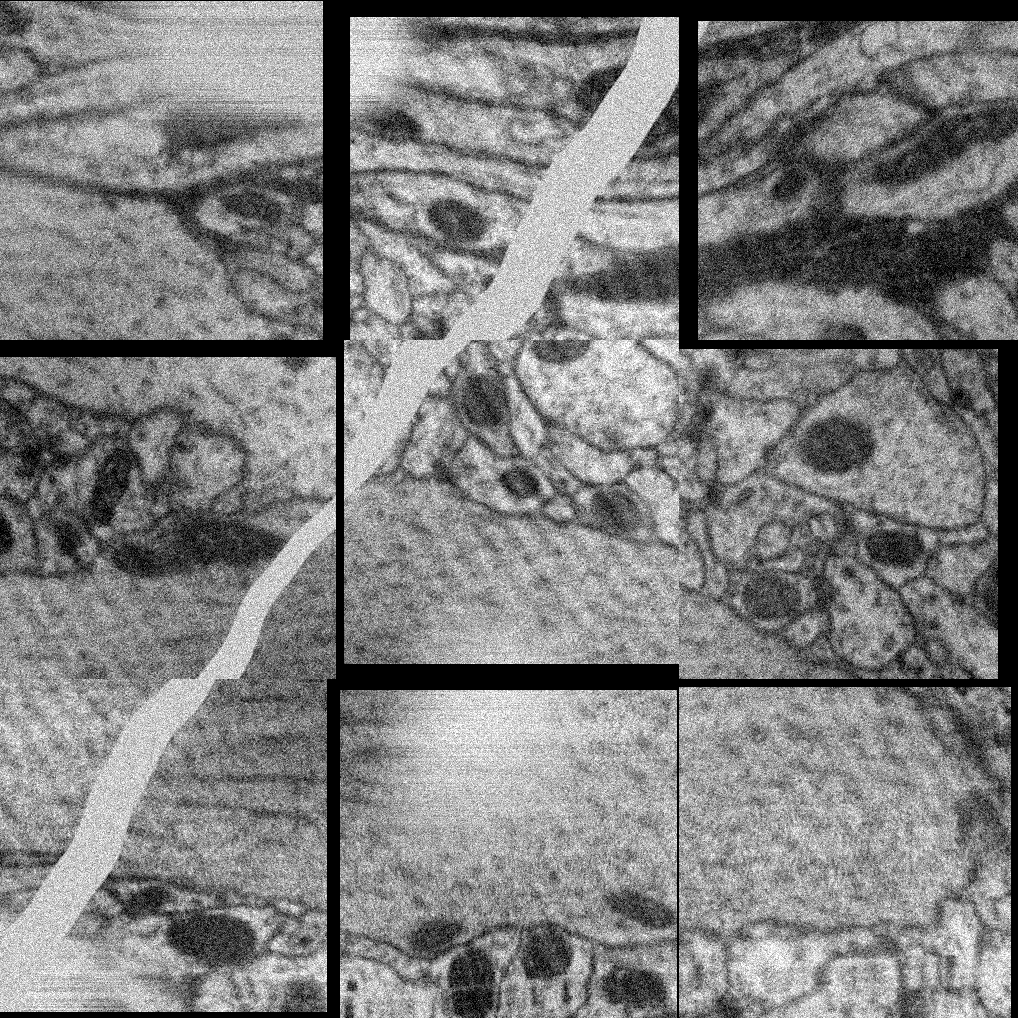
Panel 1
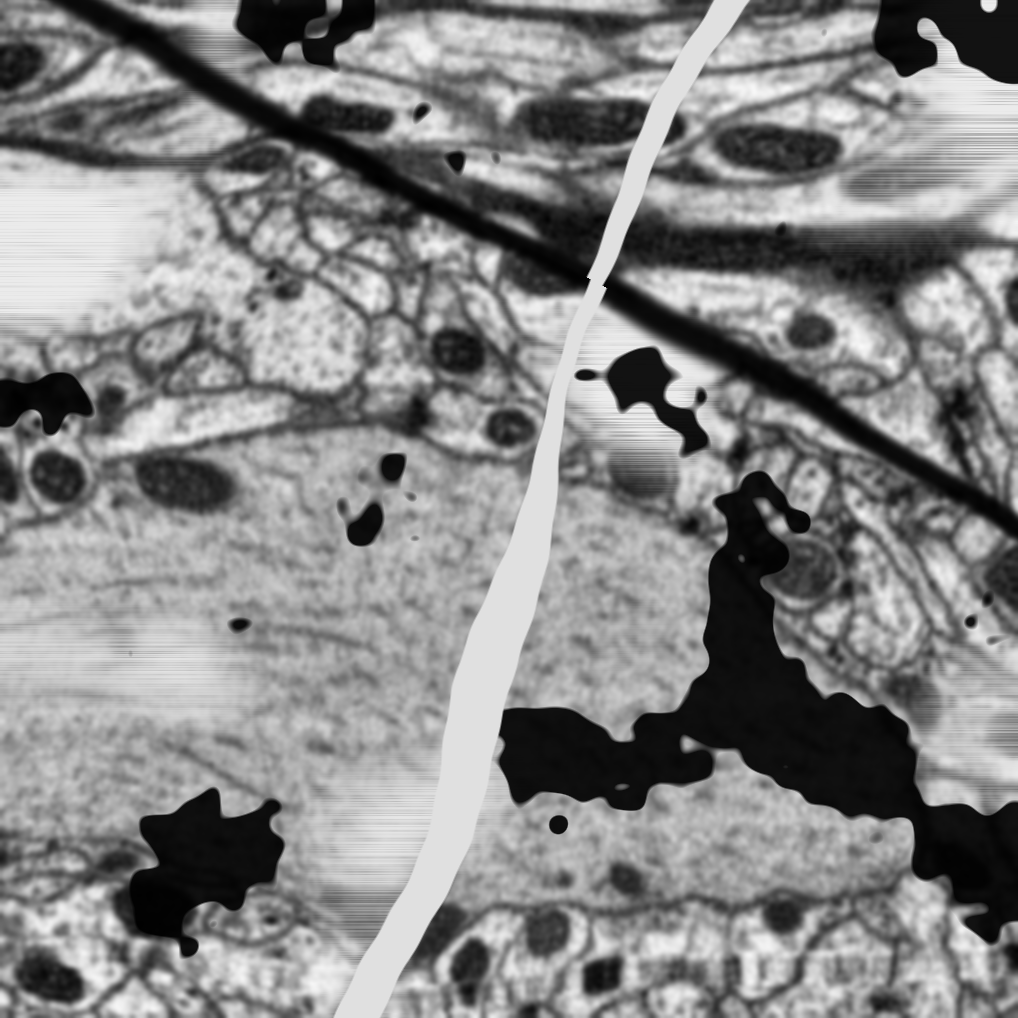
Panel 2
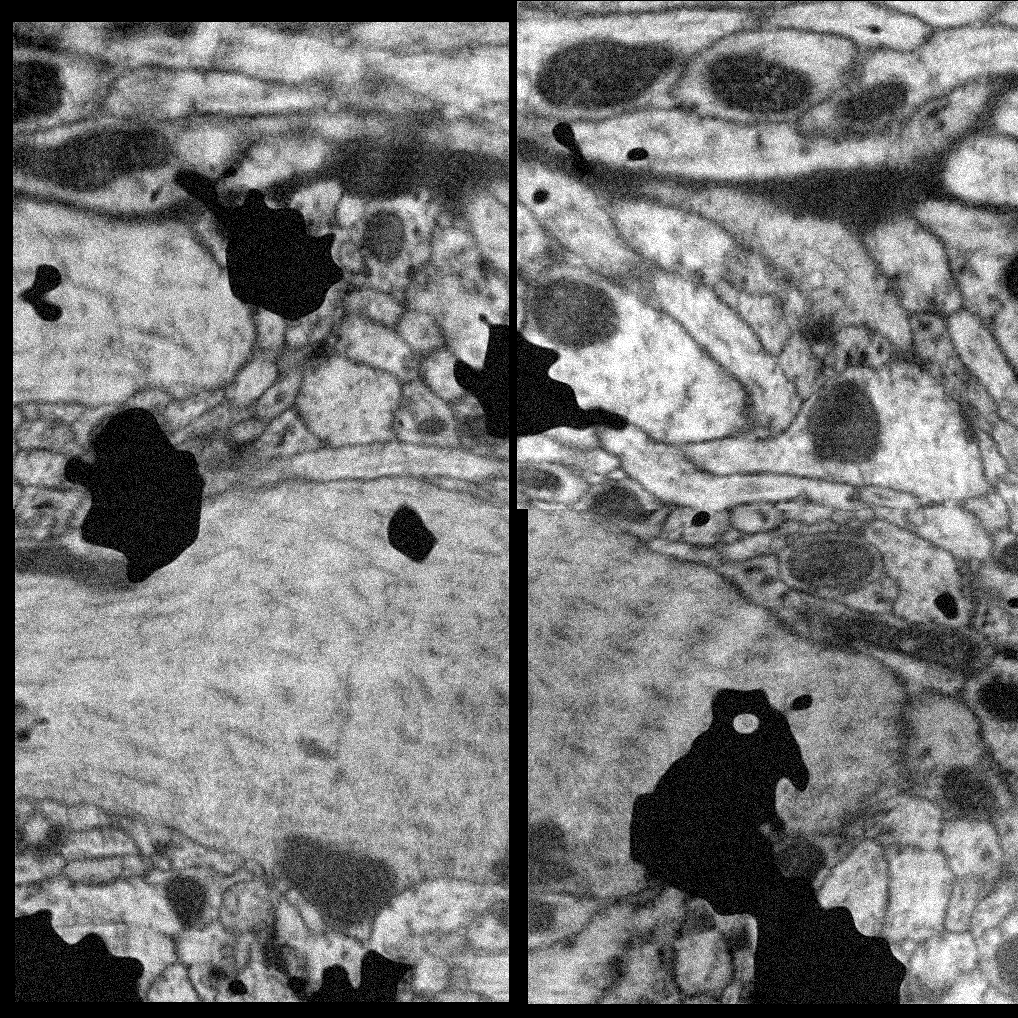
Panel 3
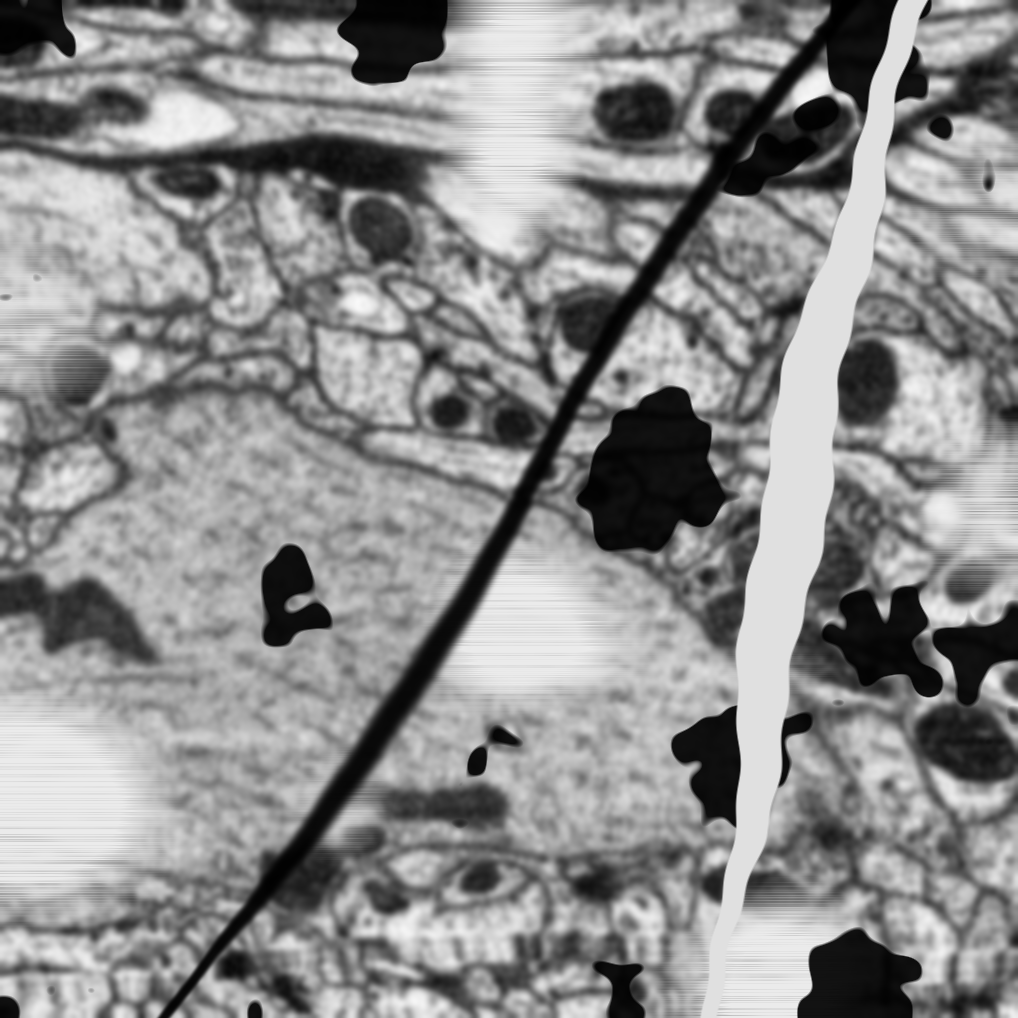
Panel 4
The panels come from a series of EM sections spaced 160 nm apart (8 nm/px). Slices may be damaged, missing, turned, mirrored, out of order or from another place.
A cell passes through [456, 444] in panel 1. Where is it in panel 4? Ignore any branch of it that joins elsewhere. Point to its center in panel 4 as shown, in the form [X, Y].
[447, 407]

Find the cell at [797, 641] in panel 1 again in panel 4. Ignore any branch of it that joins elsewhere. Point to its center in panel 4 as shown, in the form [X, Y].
[970, 592]

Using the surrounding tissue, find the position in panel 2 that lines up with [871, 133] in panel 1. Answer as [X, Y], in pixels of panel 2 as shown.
[867, 144]

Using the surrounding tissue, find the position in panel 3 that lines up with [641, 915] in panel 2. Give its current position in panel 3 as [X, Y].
[656, 907]

